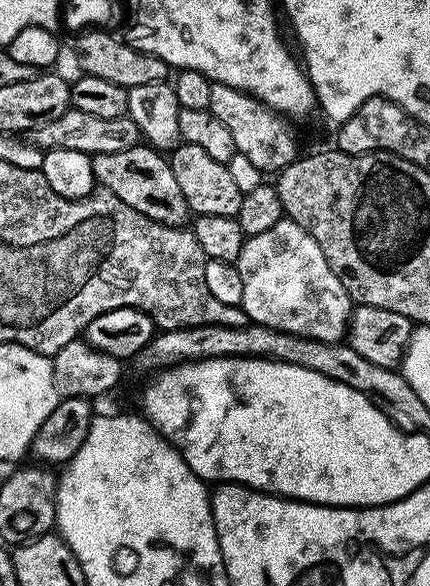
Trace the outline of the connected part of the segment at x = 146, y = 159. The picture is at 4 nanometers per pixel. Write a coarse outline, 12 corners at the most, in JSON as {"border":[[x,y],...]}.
{"border":[[148,145],[92,156],[94,180],[168,227],[190,218],[172,162]]}

